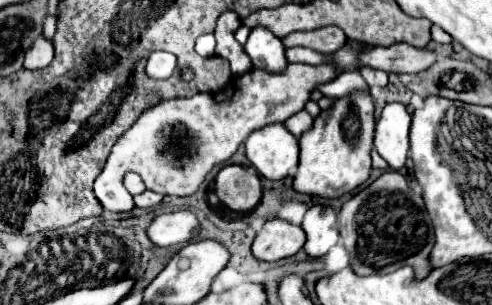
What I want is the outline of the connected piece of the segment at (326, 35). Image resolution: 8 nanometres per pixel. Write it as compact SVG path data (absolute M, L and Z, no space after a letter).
M326 26L313 31L293 32L282 38L282 44L286 48L294 48L294 46L304 46L322 54L332 54L336 52L340 46L344 46L346 36L344 32L337 26Z

